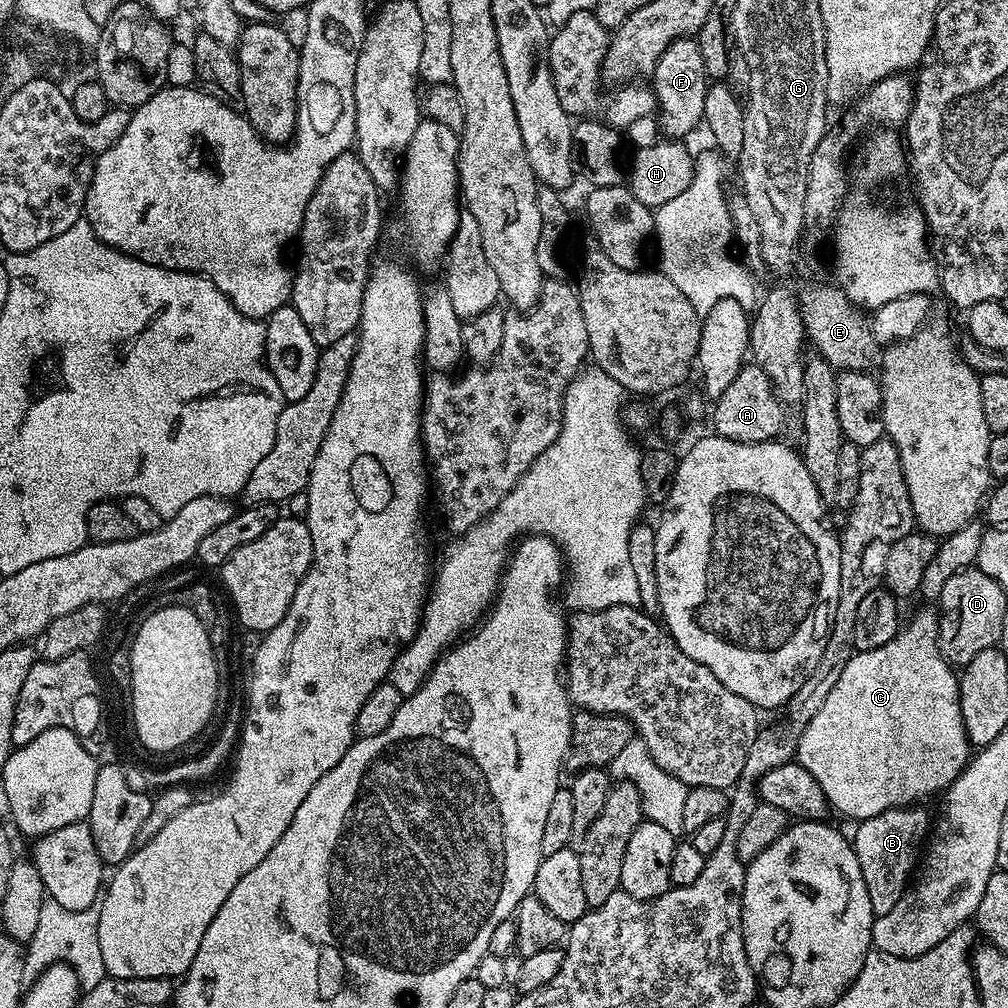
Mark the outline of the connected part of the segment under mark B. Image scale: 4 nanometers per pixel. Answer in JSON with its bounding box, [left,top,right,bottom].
[854,806,930,917]

